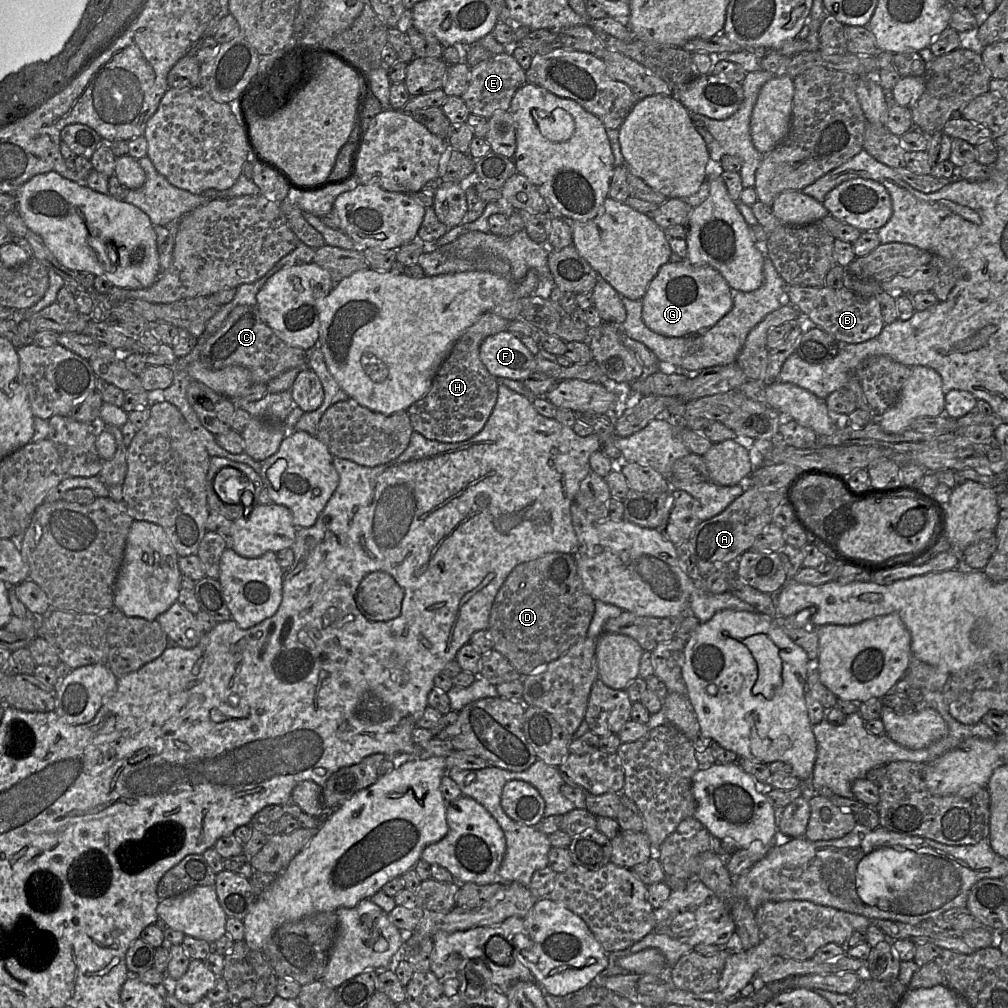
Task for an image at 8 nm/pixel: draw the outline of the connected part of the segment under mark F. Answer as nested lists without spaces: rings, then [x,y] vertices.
[[[507,330],[485,338],[480,345],[479,356],[496,378],[523,381],[535,371],[536,356],[518,336]]]

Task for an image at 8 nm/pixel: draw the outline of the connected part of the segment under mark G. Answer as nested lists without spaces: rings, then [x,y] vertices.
[[[688,260],[664,264],[641,300],[645,325],[668,337],[700,334],[716,325],[733,307],[732,289],[722,274],[711,266],[693,266]]]

